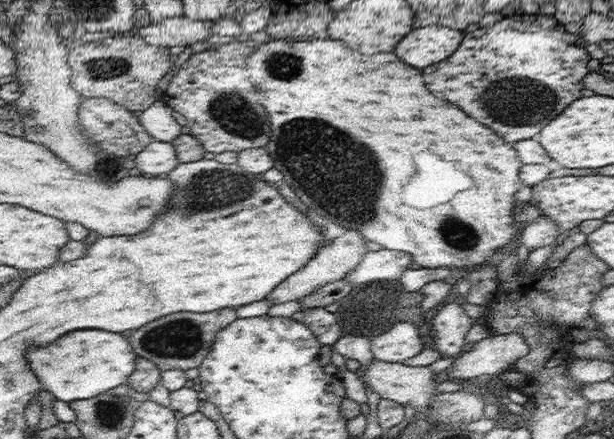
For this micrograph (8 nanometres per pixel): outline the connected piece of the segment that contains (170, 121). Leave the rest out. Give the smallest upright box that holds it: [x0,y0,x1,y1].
[139,98,182,142]

